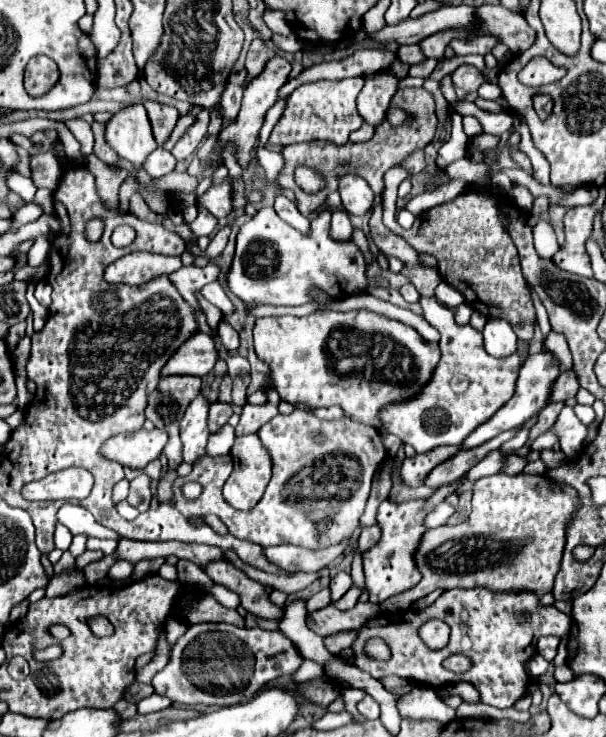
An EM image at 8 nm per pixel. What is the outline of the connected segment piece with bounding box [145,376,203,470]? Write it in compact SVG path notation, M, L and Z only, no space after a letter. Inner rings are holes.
M163 376L157 384L157 388L149 394L147 398L147 408L145 408L145 418L153 422L155 428L161 428L169 434L169 446L165 447L163 453L168 462L169 470L177 470L177 466L183 462L182 443L179 436L179 422L189 406L189 402L199 394L201 390L201 378L199 376Z

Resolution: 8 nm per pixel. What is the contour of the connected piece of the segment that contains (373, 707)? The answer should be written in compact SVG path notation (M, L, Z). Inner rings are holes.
M365 696L359 704L357 704L357 710L361 716L365 716L367 720L377 720L379 718L379 704L371 698L371 696Z

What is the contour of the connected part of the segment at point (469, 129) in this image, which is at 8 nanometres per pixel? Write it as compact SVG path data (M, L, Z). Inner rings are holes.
M465 116L463 117L463 128L465 128L465 134L467 136L477 136L483 132L479 120L475 116Z

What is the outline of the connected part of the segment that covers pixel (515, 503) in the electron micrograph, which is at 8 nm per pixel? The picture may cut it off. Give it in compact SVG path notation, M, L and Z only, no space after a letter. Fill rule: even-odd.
M495 474L479 478L473 486L473 510L467 522L457 526L439 526L427 530L415 550L415 564L421 572L421 580L407 592L401 592L383 602L383 612L405 612L413 602L427 596L437 588L475 588L483 586L495 592L533 592L543 596L553 590L555 574L559 572L561 554L565 546L565 528L569 516L579 506L577 492L573 488L553 488L547 476L527 476L527 474ZM489 538L507 546L507 550L489 550Z

